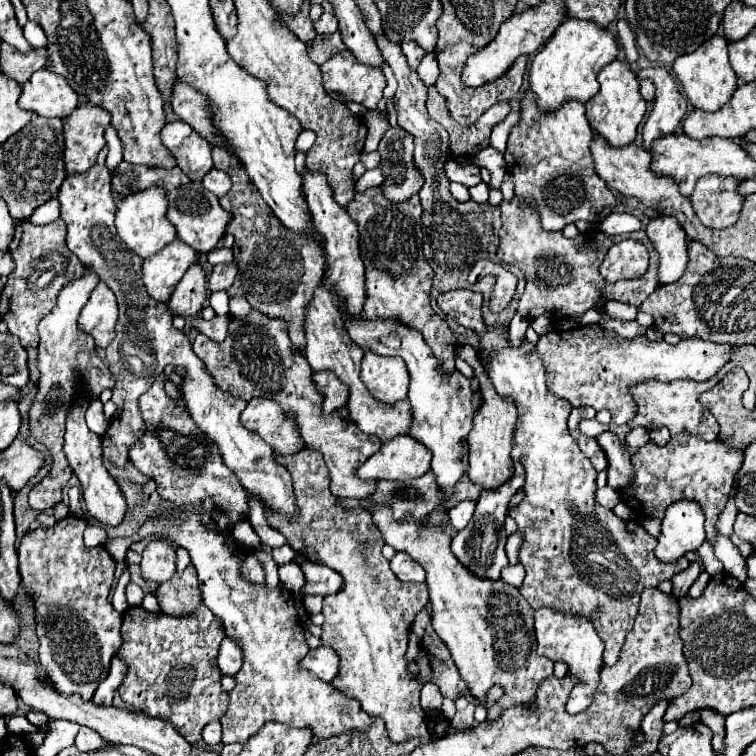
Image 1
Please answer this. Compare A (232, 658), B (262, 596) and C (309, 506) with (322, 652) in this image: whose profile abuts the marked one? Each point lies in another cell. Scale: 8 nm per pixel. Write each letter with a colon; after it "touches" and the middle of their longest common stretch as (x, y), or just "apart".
A: apart
B: touches (311, 671)
C: touches (336, 655)

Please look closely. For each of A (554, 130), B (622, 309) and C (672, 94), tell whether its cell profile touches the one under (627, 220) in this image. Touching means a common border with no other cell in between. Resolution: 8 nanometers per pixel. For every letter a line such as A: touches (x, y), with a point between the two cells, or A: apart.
A: touches (605, 217)
B: apart
C: apart

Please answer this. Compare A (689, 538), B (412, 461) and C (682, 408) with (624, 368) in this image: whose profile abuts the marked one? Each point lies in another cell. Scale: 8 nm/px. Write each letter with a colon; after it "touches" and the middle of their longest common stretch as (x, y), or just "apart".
A: apart
B: apart
C: touches (660, 381)

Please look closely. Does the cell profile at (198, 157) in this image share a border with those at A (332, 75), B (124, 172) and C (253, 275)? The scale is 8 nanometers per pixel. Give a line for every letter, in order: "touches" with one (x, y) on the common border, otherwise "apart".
A: apart
B: touches (180, 171)
C: touches (211, 157)

